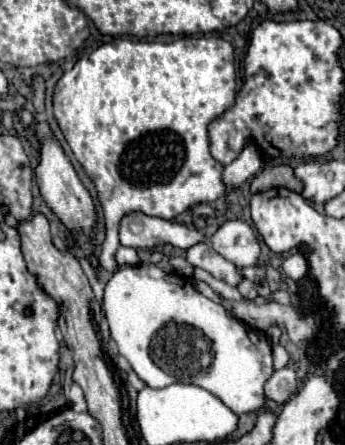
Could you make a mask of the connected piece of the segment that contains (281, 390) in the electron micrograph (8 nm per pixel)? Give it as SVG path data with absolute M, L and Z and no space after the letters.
M282 368L272 374L272 378L264 384L264 396L266 400L276 402L282 406L290 396L294 396L298 390L298 376L292 368Z

